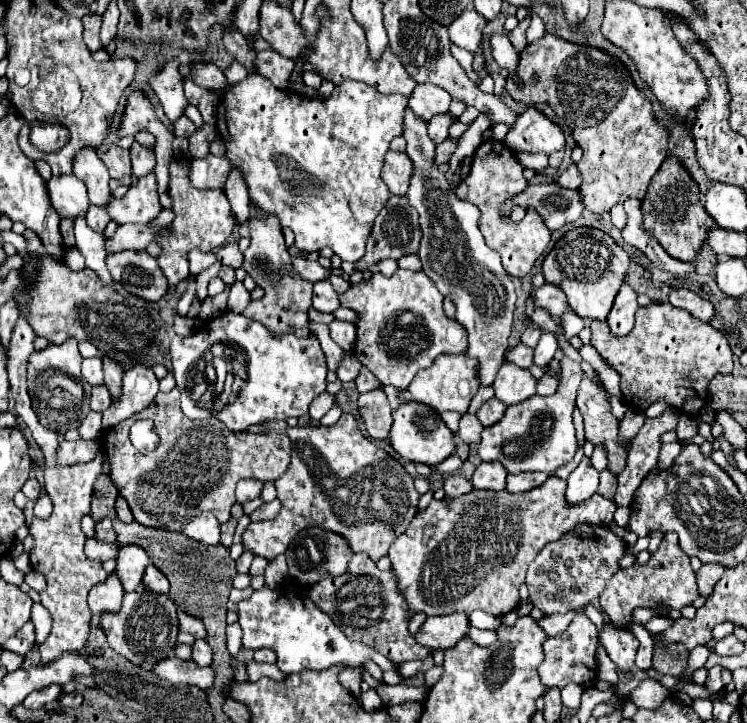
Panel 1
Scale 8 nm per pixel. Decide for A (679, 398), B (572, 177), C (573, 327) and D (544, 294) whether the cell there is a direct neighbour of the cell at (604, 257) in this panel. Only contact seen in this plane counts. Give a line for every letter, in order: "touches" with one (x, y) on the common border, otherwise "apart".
A: touches (597, 319)
B: apart
C: touches (579, 315)
D: touches (561, 291)

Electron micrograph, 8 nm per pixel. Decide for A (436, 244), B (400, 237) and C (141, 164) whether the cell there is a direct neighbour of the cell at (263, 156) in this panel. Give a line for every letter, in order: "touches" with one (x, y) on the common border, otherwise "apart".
A: touches (403, 122)
B: touches (371, 229)
C: apart

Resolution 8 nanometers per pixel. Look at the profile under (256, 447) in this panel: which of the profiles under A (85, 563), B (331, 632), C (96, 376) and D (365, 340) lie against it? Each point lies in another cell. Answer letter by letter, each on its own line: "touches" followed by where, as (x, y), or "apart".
A: touches (107, 459)
B: apart
C: apart
D: apart

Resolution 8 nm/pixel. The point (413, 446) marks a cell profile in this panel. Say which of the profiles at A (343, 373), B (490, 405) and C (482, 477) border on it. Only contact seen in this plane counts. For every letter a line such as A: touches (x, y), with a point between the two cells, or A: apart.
A: apart
B: apart
C: apart

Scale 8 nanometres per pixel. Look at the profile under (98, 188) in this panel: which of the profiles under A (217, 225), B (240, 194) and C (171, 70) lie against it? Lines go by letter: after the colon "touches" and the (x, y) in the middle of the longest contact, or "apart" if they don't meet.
A: apart
B: apart
C: apart

